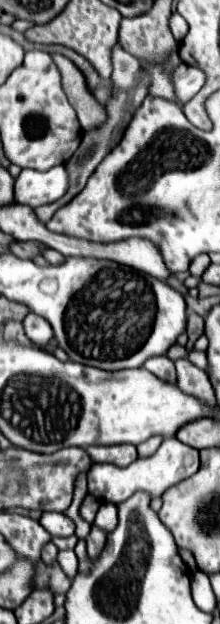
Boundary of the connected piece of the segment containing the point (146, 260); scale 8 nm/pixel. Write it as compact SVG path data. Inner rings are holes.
M70 238L70 246L78 246L78 256L96 256L98 260L116 260L118 264L126 264L134 270L146 272L158 280L166 280L170 276L158 248L150 240L122 240L112 244L94 244L80 238Z

